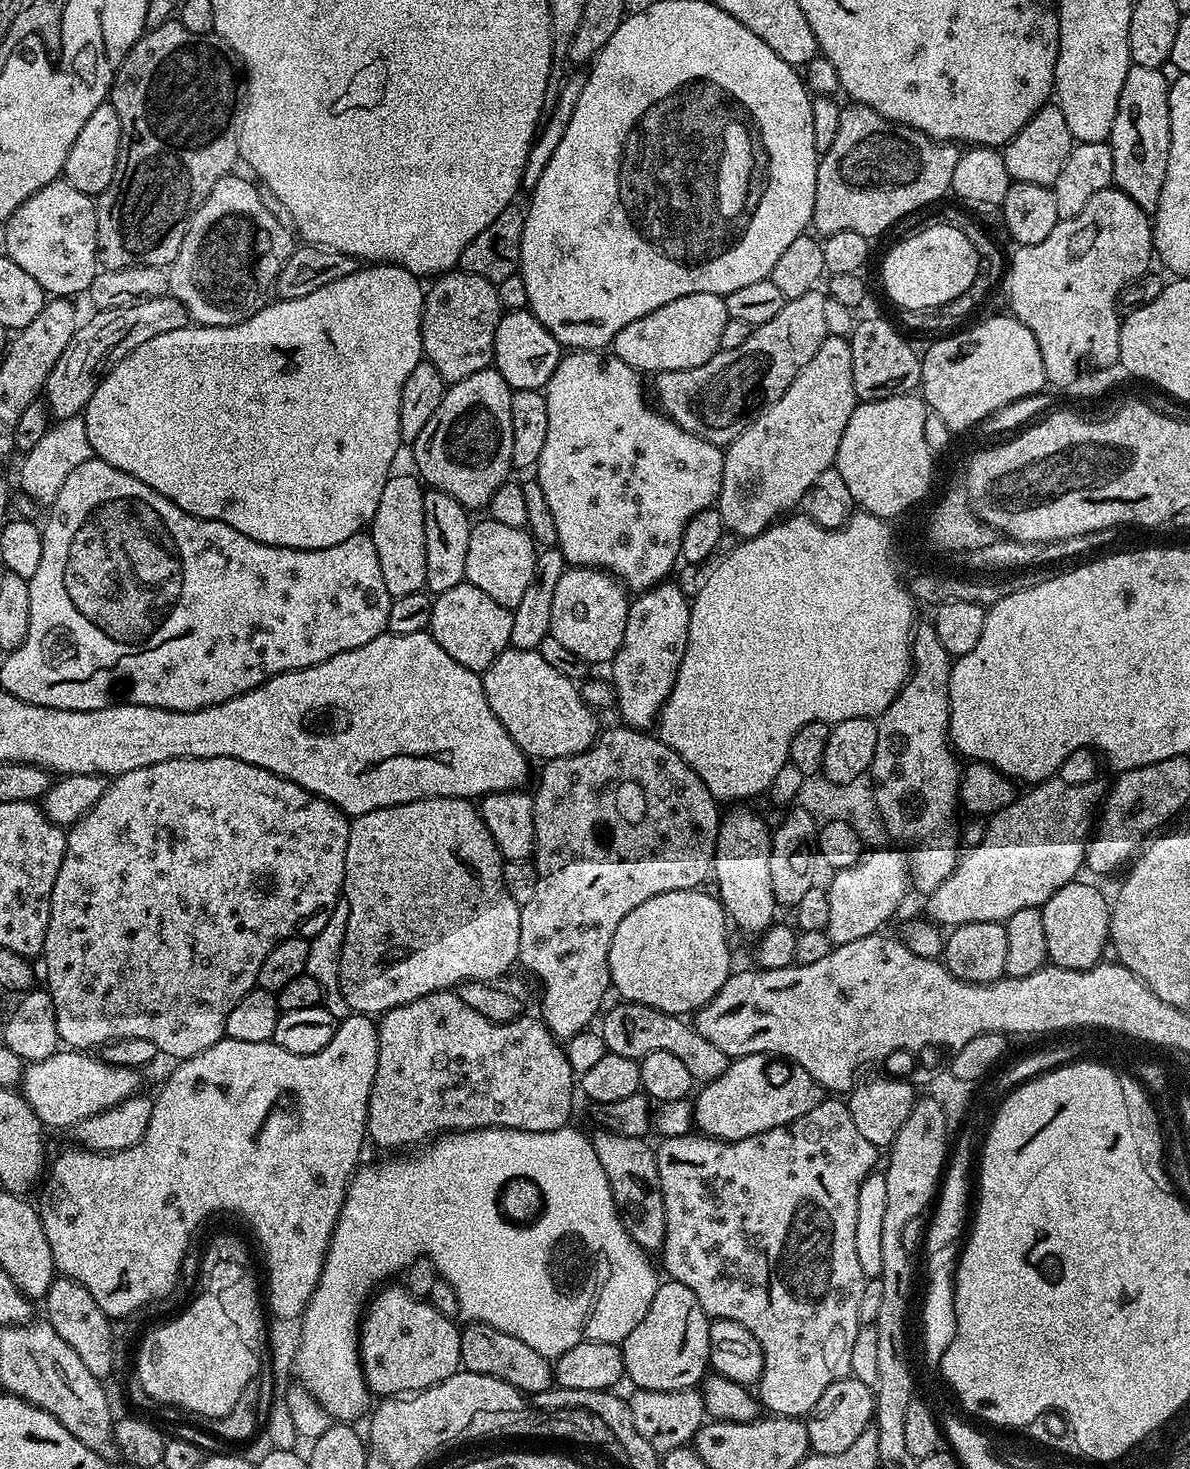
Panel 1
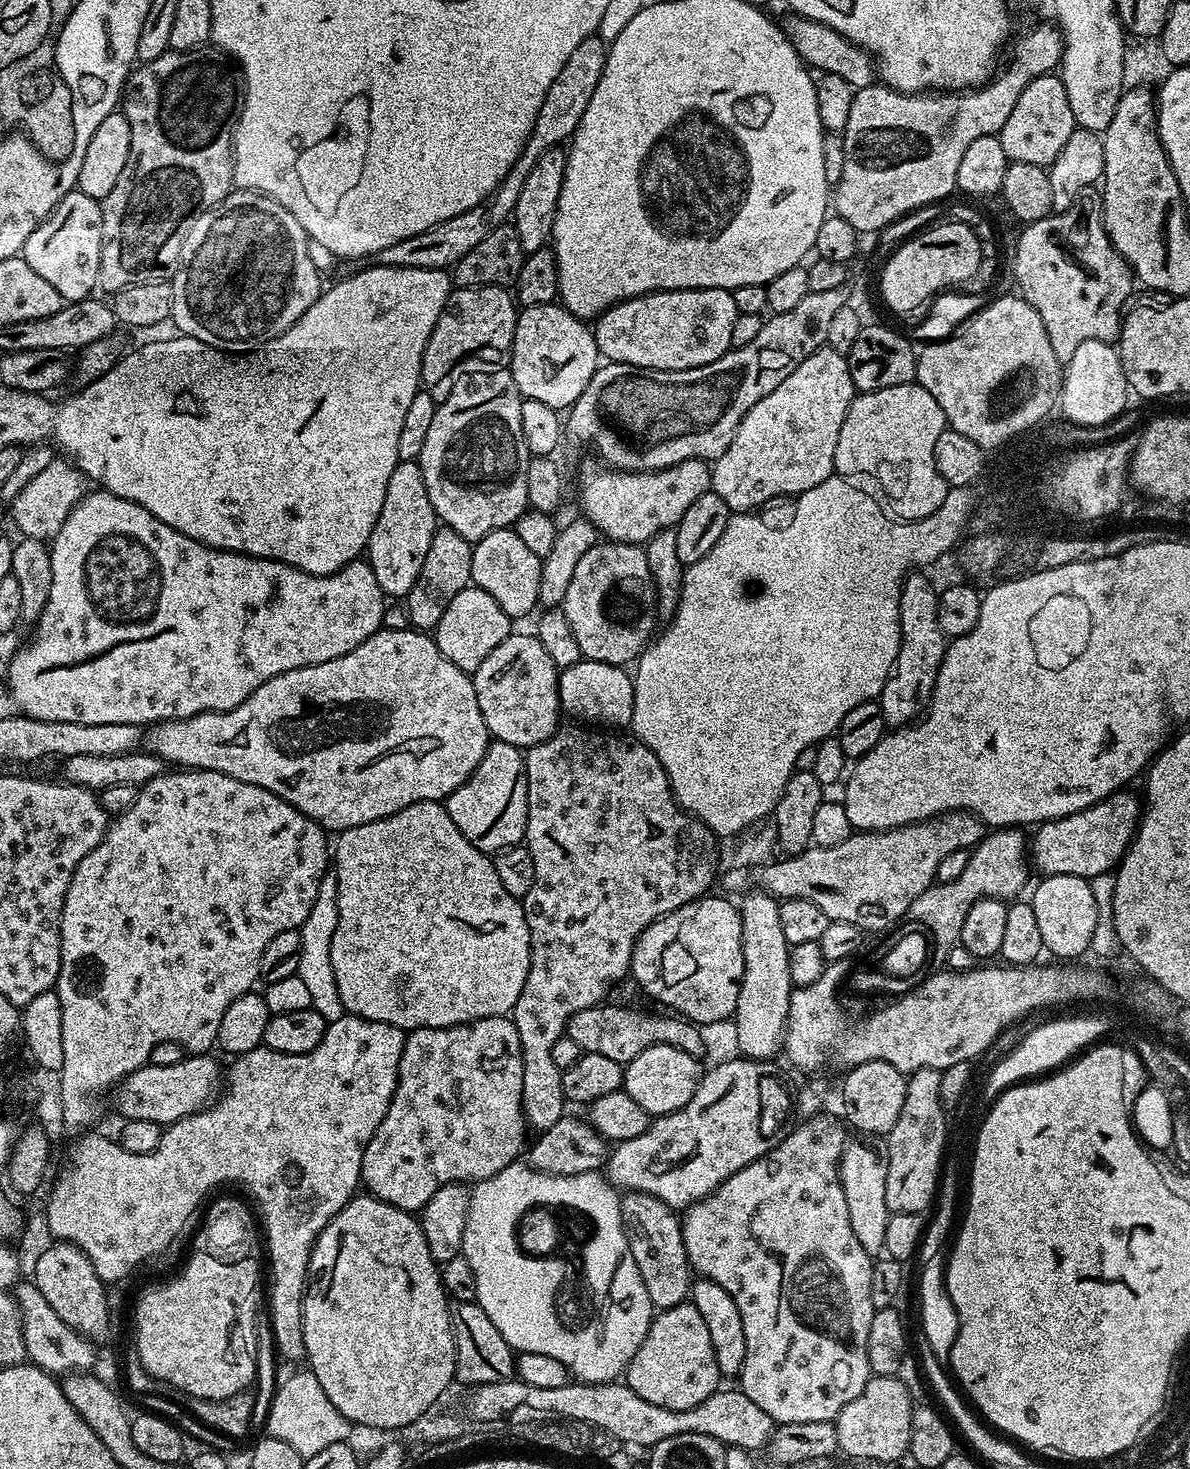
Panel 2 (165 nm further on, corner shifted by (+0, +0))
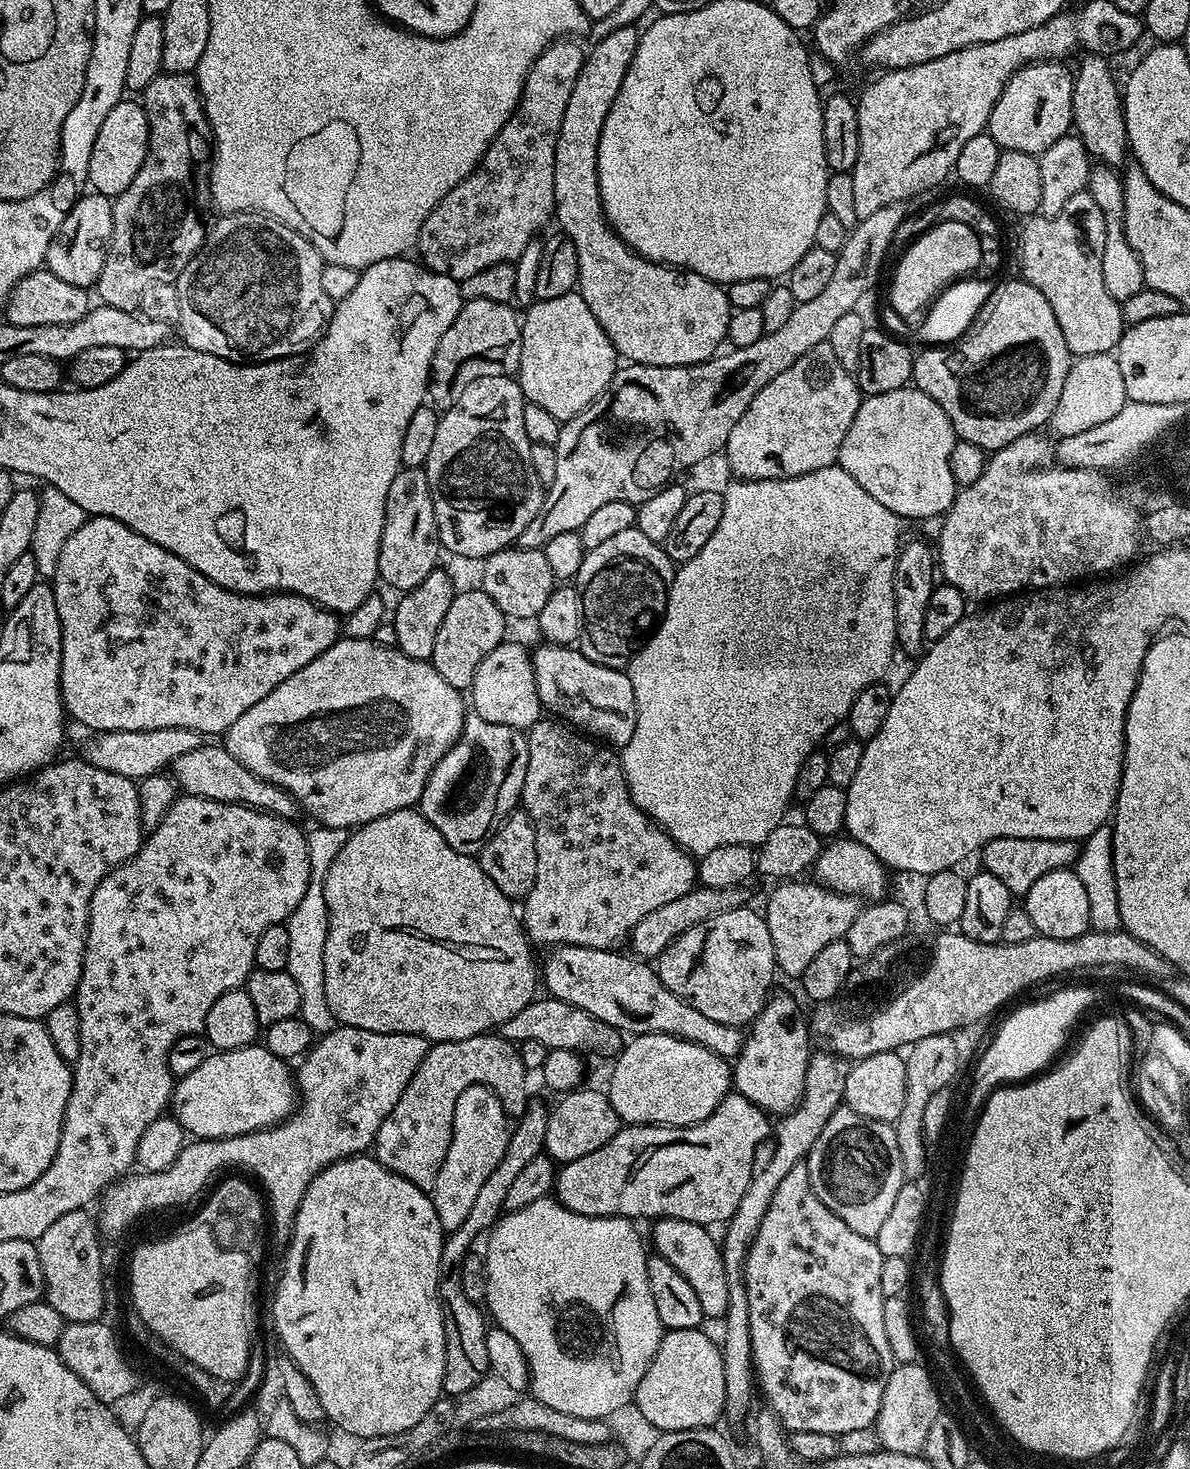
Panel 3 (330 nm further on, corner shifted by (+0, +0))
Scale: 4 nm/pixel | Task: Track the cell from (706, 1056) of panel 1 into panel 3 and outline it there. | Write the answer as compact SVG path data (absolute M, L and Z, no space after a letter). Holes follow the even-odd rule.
M537 998L528 1004L514 1018L510 1018L498 1029L499 1035L513 1042L534 1038L549 1048L565 1048L566 1050L585 1050L601 1052L609 1058L615 1057L622 1047L622 1033L614 1026L586 1014L578 1006L570 1006L561 1000Z

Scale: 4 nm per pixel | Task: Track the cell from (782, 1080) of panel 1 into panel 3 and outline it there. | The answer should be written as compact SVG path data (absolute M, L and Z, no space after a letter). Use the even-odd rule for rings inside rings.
M732 1090L729 1091L726 1098L722 1098L722 1102L718 1102L718 1106L714 1110L714 1114L710 1114L710 1118L706 1118L697 1124L691 1124L685 1128L672 1128L668 1124L637 1124L635 1126L621 1127L620 1131L614 1134L614 1138L610 1138L610 1142L606 1142L606 1146L598 1146L598 1150L594 1150L590 1154L582 1154L582 1158L574 1158L574 1162L559 1165L554 1181L554 1199L566 1210L570 1210L574 1214L626 1216L633 1222L640 1222L640 1219L649 1219L648 1221L651 1221L653 1218L678 1218L679 1220L705 1226L713 1226L712 1224L723 1225L738 1210L739 1202L742 1201L743 1195L746 1194L747 1187L750 1185L753 1171L758 1164L756 1151L759 1150L760 1143L767 1136L769 1139L770 1136L768 1120L770 1121L769 1113L763 1112L758 1106L754 1106L754 1102L750 1102L750 1098L746 1098L741 1092Z

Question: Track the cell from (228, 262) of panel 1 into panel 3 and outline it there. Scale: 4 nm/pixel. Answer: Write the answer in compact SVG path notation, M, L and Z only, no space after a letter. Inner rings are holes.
M229 212L219 217L221 220L216 225L207 229L204 244L200 251L182 270L182 274L175 280L180 303L180 322L178 332L182 335L183 343L194 350L202 350L206 354L214 354L218 358L226 358L237 362L259 362L261 360L277 360L283 356L295 356L303 353L313 342L320 339L329 320L332 319L334 301L326 294L322 287L322 270L326 265L318 249L302 234L298 234L290 226L278 222L273 216L263 216L261 212Z

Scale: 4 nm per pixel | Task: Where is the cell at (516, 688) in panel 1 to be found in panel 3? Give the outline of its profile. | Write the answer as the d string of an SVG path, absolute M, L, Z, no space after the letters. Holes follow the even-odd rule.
M505 640L482 660L468 690L471 709L475 715L499 725L527 730L542 716L542 705L534 682L531 653L522 645Z

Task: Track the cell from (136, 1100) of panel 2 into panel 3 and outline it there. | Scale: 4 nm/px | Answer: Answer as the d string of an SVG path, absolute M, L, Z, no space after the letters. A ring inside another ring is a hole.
M254 1043L246 1048L213 1051L202 1066L179 1077L172 1089L170 1112L189 1137L221 1140L272 1128L293 1113L297 1102L293 1069L268 1048Z

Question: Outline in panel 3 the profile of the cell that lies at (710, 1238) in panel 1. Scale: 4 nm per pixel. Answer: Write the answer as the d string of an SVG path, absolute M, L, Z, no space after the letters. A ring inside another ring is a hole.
M807 1163L796 1164L786 1178L779 1182L773 1200L761 1220L760 1229L749 1246L744 1264L744 1285L750 1310L750 1342L752 1343L754 1376L758 1381L759 1391L761 1388L765 1398L768 1399L767 1407L778 1417L781 1425L789 1433L814 1430L818 1434L830 1434L839 1438L842 1434L848 1434L850 1430L862 1430L875 1425L876 1415L882 1406L884 1387L894 1367L894 1361L890 1354L890 1342L886 1342L886 1330L882 1323L882 1306L885 1298L881 1289L881 1273L884 1260L885 1256L878 1250L873 1237L854 1234L854 1230L850 1230L850 1226L846 1226L846 1222L842 1222L842 1218L838 1218L838 1214L831 1212L816 1197L810 1186Z

